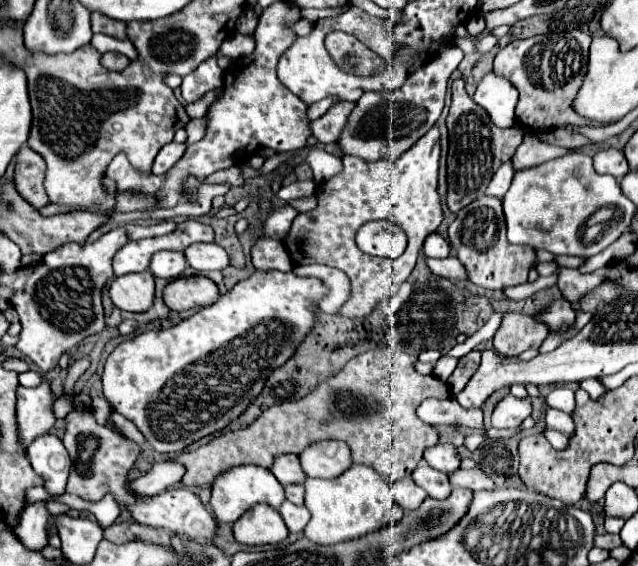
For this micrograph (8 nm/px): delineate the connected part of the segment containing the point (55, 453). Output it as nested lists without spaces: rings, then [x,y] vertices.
[[[45,434],[43,438],[37,438],[29,446],[27,456],[29,456],[33,470],[43,478],[45,482],[43,486],[49,492],[49,496],[55,498],[55,496],[65,494],[71,458],[63,442],[53,434]]]

